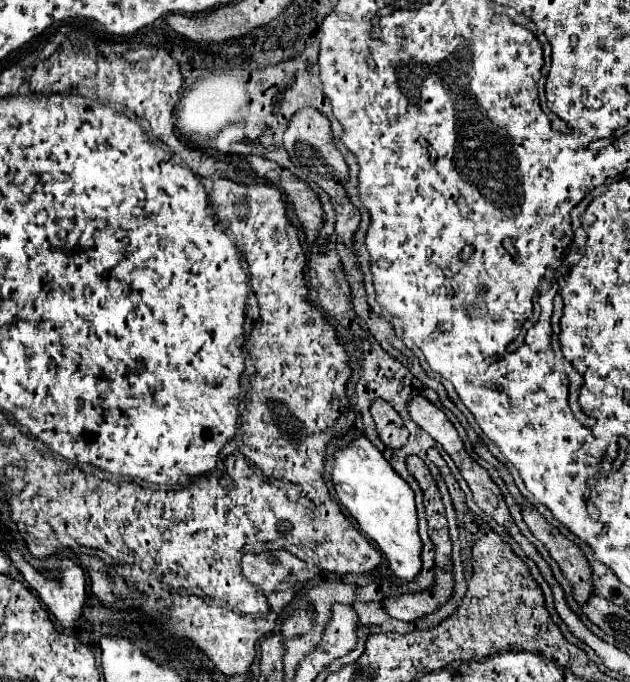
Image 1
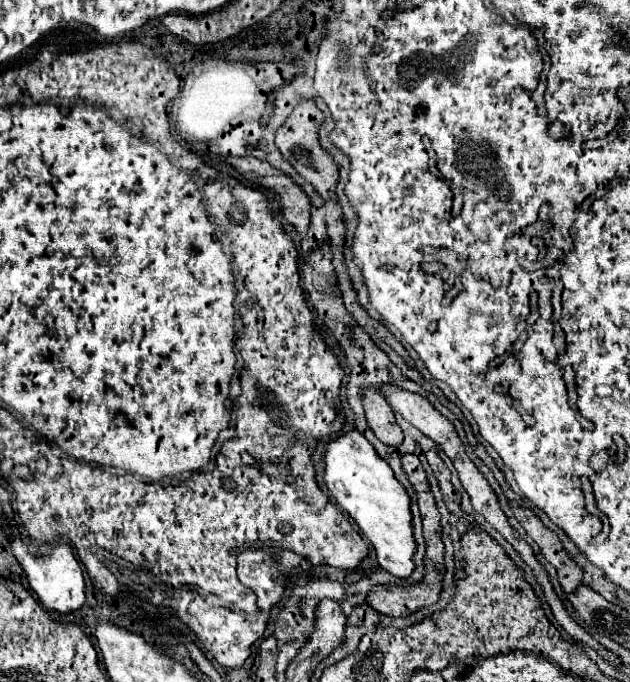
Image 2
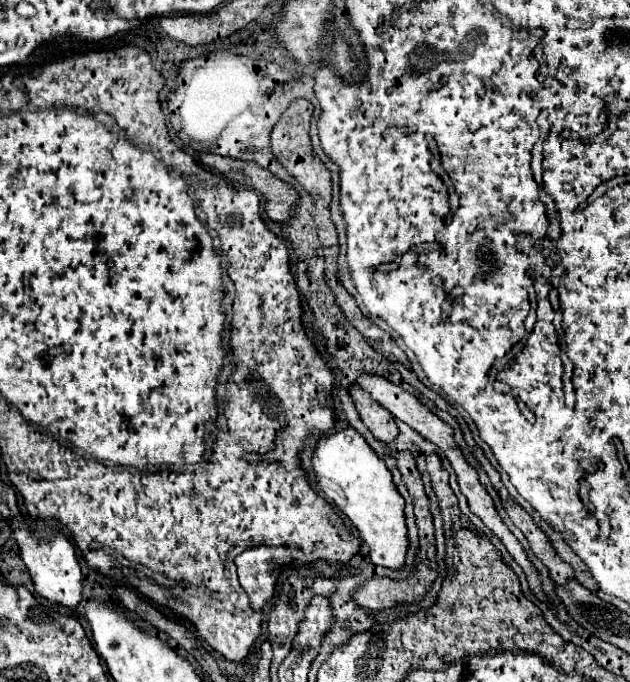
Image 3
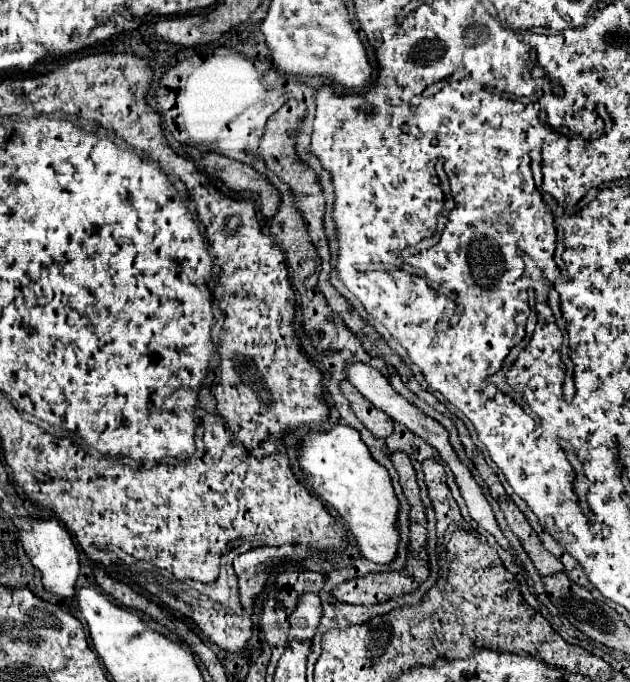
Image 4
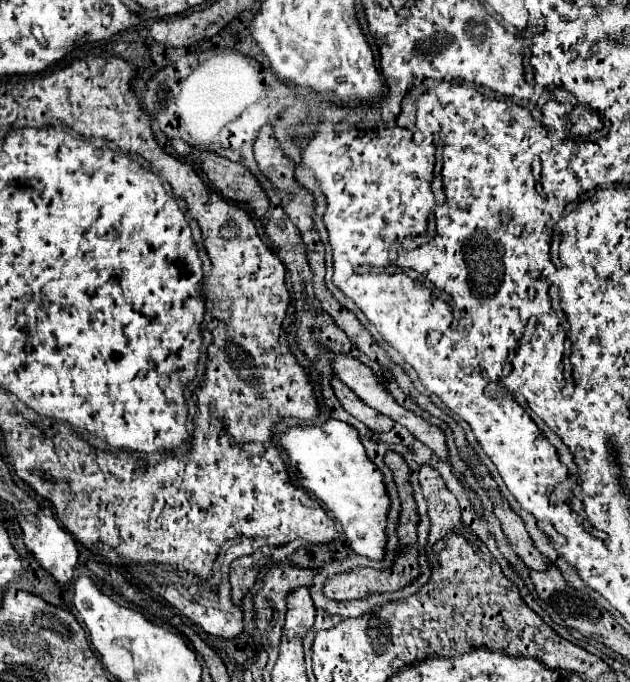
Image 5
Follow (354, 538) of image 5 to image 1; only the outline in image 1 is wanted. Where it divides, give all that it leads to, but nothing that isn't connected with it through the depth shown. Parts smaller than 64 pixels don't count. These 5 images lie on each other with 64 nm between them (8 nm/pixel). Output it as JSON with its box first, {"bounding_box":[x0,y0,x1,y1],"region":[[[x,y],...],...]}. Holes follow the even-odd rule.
{"bounding_box":[332,436,422,580],"region":[[[356,436],[350,444],[338,448],[334,452],[332,484],[346,512],[360,524],[360,530],[372,542],[376,542],[376,548],[380,550],[392,574],[402,580],[414,580],[422,566],[422,542],[418,536],[414,492],[392,470],[392,466],[384,460],[378,448],[372,446],[370,440],[366,440],[364,436]]]}

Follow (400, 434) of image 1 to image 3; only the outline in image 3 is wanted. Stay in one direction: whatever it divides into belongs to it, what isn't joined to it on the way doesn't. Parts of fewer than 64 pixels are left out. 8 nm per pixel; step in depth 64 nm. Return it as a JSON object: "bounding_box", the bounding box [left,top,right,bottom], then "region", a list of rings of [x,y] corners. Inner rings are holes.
{"bounding_box":[348,384,398,442],"region":[[[352,384],[348,390],[350,390],[350,396],[352,396],[354,404],[356,404],[356,410],[358,410],[362,422],[368,426],[372,436],[376,440],[382,440],[382,442],[392,442],[396,438],[396,434],[398,434],[394,416],[392,414],[388,416],[388,412],[380,404],[376,404],[368,396],[368,392],[364,392],[360,386]]]}

